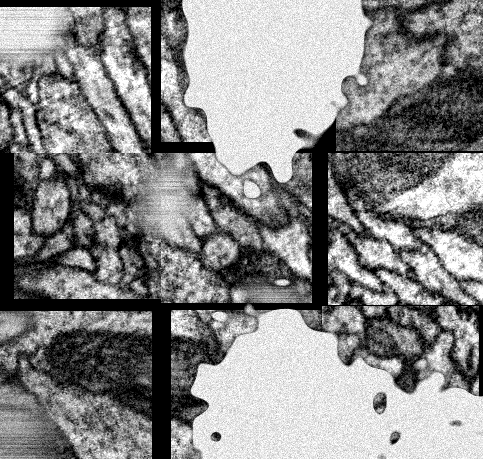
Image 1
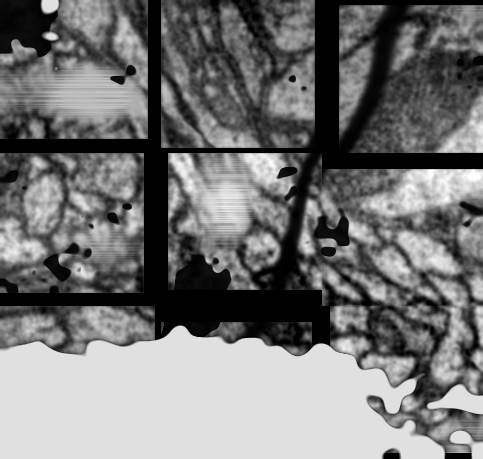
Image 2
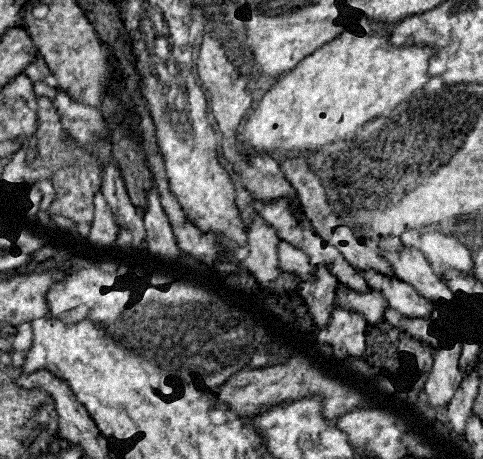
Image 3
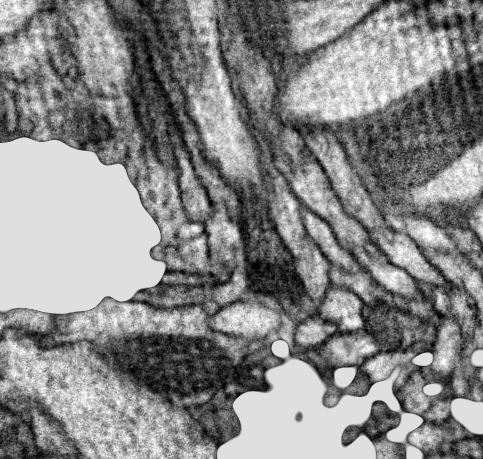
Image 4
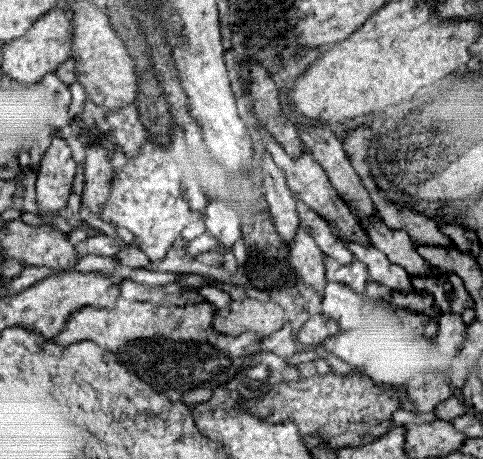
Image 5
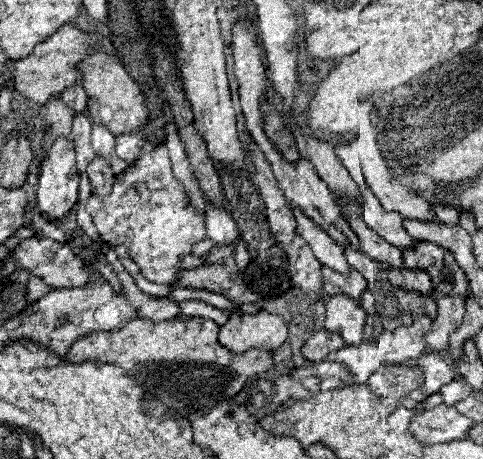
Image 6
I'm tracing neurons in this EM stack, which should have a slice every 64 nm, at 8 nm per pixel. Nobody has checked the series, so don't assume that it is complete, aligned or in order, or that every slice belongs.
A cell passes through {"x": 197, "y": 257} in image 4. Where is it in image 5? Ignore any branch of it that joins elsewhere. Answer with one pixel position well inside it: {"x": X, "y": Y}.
{"x": 206, "y": 242}

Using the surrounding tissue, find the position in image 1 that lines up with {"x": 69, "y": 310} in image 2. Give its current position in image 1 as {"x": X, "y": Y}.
{"x": 63, "y": 287}

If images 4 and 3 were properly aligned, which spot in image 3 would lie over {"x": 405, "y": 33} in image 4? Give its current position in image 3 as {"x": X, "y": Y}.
{"x": 383, "y": 50}

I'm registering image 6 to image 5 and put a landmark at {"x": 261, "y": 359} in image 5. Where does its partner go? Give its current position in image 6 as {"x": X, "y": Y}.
{"x": 263, "y": 375}

